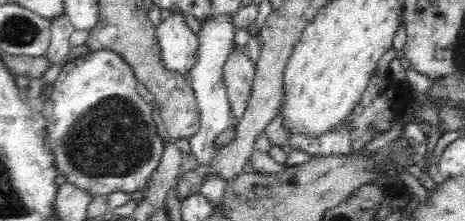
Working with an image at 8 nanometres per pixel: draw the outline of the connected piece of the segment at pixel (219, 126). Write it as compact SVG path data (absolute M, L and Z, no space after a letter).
M219 16L219 18L209 18L209 22L205 22L203 26L196 28L196 30L200 46L198 59L187 75L192 79L191 87L194 90L196 103L200 110L200 128L188 139L190 140L192 154L198 165L208 167L215 164L215 160L219 156L218 150L220 148L216 146L215 140L225 128L232 125L230 104L226 91L227 87L223 82L222 68L229 53L232 52L234 27L232 26L232 18Z

